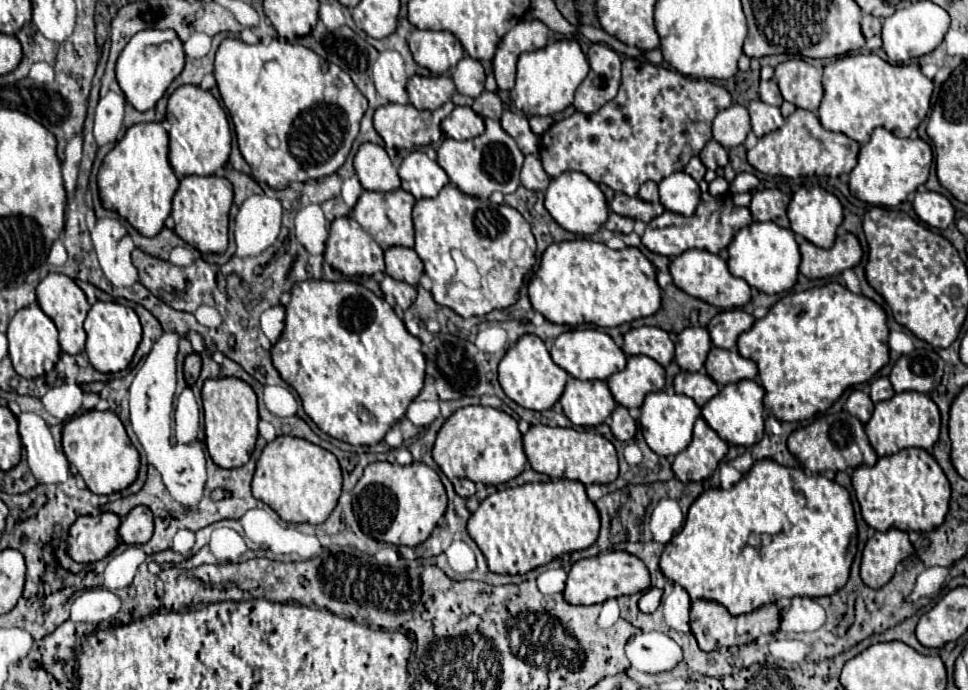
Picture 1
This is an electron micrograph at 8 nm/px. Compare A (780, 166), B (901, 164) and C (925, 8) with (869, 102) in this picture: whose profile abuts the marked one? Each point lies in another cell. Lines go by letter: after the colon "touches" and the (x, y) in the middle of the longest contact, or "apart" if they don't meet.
A: touches (836, 131)
B: touches (886, 130)
C: touches (900, 63)

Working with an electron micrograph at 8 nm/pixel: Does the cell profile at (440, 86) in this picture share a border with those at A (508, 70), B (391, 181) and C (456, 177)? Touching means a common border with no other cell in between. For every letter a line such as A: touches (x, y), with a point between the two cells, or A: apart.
A: apart
B: apart
C: apart

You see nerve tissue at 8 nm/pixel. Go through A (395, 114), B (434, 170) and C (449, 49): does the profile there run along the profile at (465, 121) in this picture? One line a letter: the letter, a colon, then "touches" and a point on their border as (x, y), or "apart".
A: touches (440, 123)
B: apart
C: apart

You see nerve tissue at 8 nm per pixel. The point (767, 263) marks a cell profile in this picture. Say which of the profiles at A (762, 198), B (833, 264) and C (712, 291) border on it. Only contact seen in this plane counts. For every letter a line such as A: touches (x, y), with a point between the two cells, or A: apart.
A: touches (772, 222)
B: touches (799, 253)
C: touches (737, 276)

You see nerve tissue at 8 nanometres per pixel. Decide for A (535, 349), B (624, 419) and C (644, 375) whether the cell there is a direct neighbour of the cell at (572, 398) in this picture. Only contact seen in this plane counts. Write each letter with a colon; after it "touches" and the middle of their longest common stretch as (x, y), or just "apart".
A: touches (563, 390)
B: touches (612, 412)
C: touches (611, 392)

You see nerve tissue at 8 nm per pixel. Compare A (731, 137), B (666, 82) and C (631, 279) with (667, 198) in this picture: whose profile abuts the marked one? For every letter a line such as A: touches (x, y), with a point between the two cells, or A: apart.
A: apart
B: touches (670, 174)
C: apart

